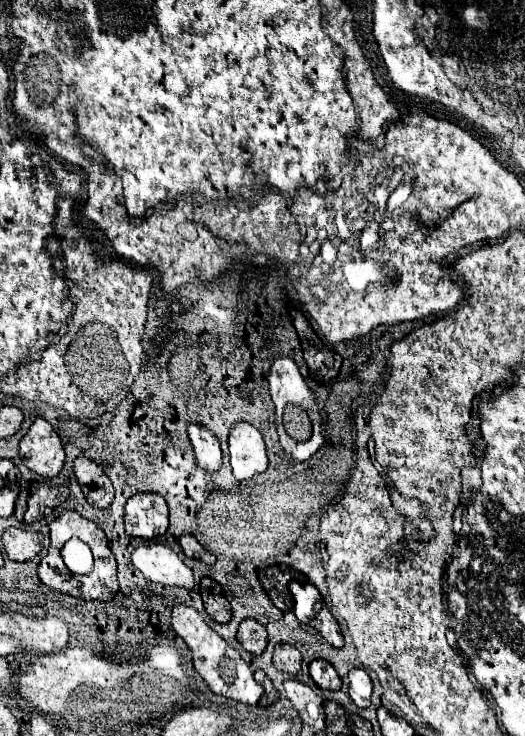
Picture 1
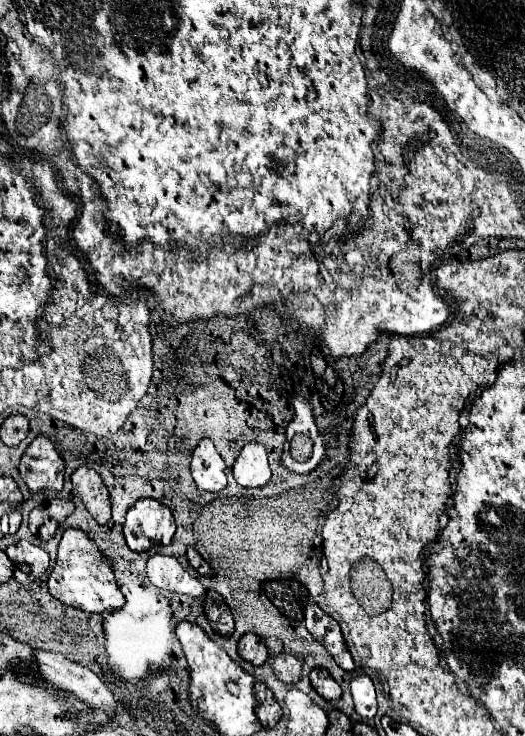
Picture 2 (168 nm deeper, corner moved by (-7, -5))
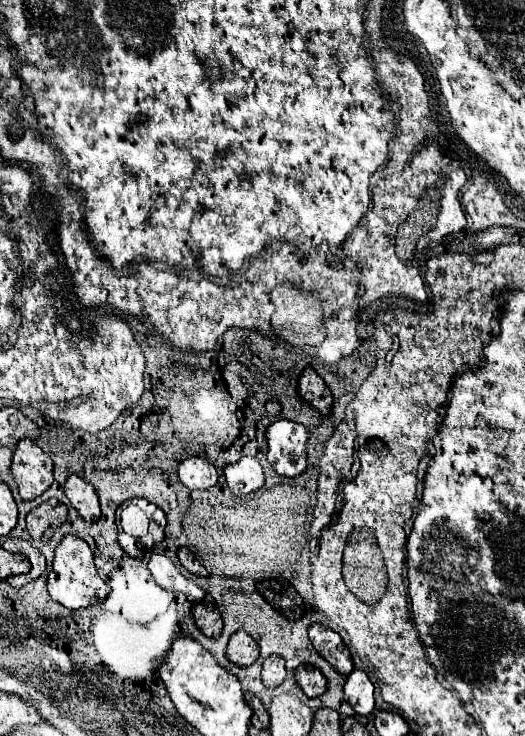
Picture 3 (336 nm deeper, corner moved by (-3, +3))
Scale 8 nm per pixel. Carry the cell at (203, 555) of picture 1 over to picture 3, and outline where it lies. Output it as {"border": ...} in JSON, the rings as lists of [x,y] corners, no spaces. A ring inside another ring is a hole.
{"border":[[[181,547],[181,549],[177,551],[177,557],[179,557],[179,563],[181,563],[189,573],[193,573],[193,575],[197,575],[197,577],[205,577],[205,575],[207,575],[207,569],[195,559],[195,555],[191,555],[191,551],[187,551],[187,547]]]}

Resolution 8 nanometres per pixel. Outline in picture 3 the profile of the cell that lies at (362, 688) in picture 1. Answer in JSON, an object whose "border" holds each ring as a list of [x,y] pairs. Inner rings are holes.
{"border":[[[353,669],[345,677],[343,697],[353,707],[353,711],[357,715],[369,715],[375,709],[375,703],[373,703],[373,683],[369,681],[367,673],[361,671],[361,669]]]}

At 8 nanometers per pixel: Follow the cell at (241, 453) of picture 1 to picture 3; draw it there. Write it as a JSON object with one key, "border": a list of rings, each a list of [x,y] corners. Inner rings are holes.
{"border":[[[243,457],[239,463],[227,465],[223,477],[233,493],[251,493],[265,483],[263,469],[255,457]]]}

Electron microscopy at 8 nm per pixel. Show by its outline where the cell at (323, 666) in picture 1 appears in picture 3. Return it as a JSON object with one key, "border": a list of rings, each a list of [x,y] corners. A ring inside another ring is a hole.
{"border":[[[299,665],[293,675],[295,675],[295,683],[301,687],[301,691],[309,699],[323,695],[327,689],[327,679],[321,675],[319,669],[315,669],[311,665]]]}

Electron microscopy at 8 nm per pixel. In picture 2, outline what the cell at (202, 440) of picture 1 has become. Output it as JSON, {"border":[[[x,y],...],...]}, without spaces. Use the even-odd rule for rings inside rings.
{"border":[[[201,439],[195,447],[191,475],[195,479],[195,485],[203,491],[219,491],[227,485],[225,461],[211,439]]]}

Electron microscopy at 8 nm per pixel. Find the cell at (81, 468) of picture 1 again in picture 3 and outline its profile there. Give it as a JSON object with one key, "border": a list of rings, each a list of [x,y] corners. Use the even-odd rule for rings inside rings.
{"border":[[[71,475],[65,483],[65,495],[71,501],[71,505],[77,509],[77,513],[85,519],[85,521],[95,521],[101,517],[101,509],[99,509],[99,497],[95,493],[95,489],[91,487],[91,483],[83,481],[79,475]]]}

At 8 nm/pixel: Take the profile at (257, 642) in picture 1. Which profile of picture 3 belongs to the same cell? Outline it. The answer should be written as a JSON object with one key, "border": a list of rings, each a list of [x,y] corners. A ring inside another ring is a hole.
{"border":[[[239,631],[233,633],[227,645],[227,659],[239,667],[249,667],[251,663],[255,663],[259,657],[259,647],[255,643],[253,637],[249,637],[247,633]]]}

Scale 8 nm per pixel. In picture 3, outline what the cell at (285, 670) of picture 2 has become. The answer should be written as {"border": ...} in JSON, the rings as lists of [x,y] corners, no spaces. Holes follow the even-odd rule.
{"border":[[[267,657],[263,661],[263,669],[261,669],[261,681],[265,687],[275,689],[277,685],[281,685],[285,679],[285,661],[281,657]]]}

